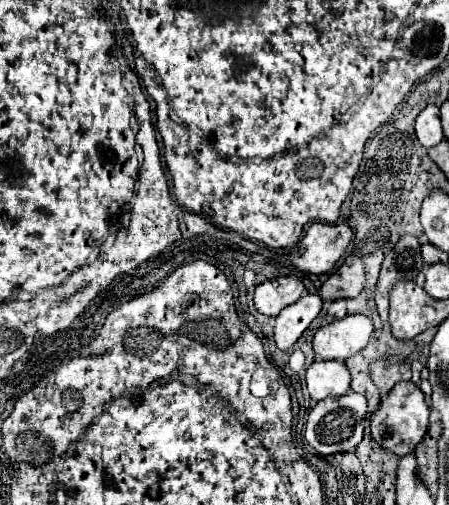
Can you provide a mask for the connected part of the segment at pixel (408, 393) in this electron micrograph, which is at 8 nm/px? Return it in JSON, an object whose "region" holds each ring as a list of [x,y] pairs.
{"region":[[[398,382],[386,396],[382,396],[378,408],[370,416],[372,438],[378,446],[394,452],[396,456],[404,456],[408,452],[414,452],[416,444],[426,434],[428,416],[430,416],[430,410],[424,402],[422,390],[414,382]]]}

